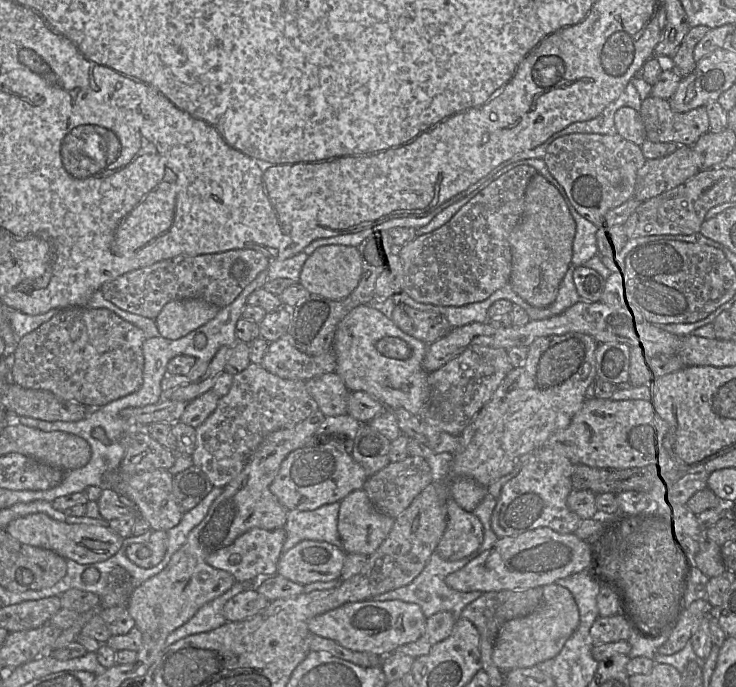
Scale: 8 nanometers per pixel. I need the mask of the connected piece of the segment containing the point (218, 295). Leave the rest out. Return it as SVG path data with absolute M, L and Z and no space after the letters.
M228 250L198 256L177 256L125 273L104 283L99 290L106 300L120 309L155 319L162 308L173 300L202 299L219 308L228 306L259 273L267 269L268 265L269 260L262 253L254 250Z

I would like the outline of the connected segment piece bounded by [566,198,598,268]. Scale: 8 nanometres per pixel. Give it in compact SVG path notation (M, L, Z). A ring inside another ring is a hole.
M569 198L566 201L569 212L576 223L576 232L573 239L571 265L576 267L584 264L595 256L596 245L596 225L582 217L574 208Z

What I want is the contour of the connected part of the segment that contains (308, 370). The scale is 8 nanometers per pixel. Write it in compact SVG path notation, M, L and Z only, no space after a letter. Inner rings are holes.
M286 333L269 343L260 365L283 379L308 381L335 372L337 362L333 350L317 356L302 353L292 344L291 337Z

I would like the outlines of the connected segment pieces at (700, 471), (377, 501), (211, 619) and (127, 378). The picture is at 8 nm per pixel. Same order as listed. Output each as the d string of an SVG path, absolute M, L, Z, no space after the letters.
M706 464L687 468L685 474L665 490L667 506L687 503L696 492L710 485L710 475Z
M408 456L400 462L390 462L370 476L363 489L378 511L395 519L431 482L432 474L427 461L419 456Z
M236 581L224 594L203 605L192 618L171 632L166 638L166 646L171 645L184 637L209 632L225 624L227 620L224 617L223 609L226 602L234 595L253 586L258 586L258 581Z
M69 307L26 334L10 349L10 381L26 388L45 390L61 399L96 409L136 392L143 383L144 332L106 308Z

